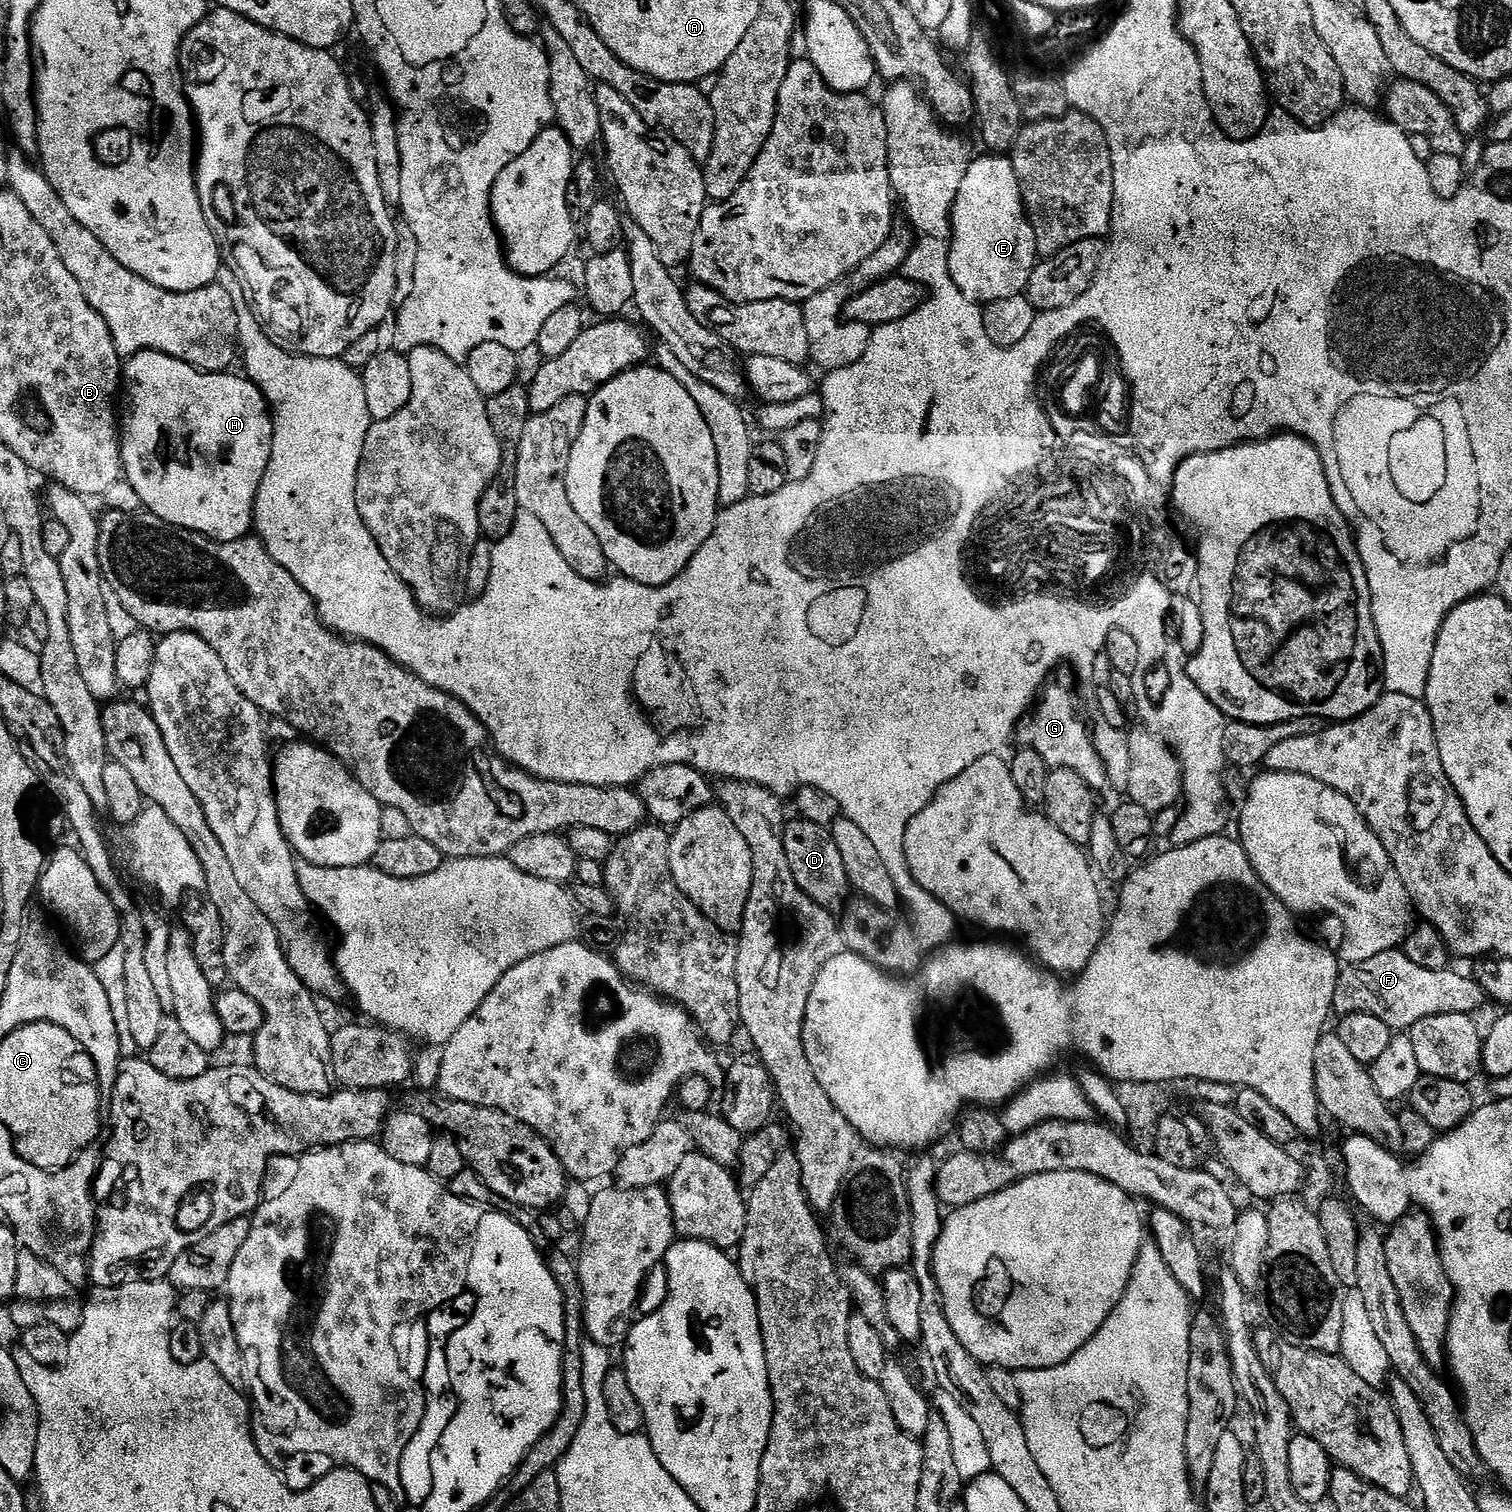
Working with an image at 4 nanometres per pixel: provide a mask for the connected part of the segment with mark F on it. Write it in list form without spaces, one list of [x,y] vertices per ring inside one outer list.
[[[1403,950],[1374,954],[1366,962],[1344,964],[1334,990],[1333,1013],[1337,1017],[1355,1012],[1374,1014],[1374,1018],[1382,1018],[1393,1030],[1411,1030],[1422,1018],[1438,1014],[1472,1016],[1486,1003],[1485,992],[1471,975],[1452,971],[1451,967],[1426,970],[1426,966],[1410,962]]]

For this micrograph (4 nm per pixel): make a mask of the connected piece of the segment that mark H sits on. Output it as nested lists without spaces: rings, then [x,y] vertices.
[[[146,350],[127,357],[122,368],[122,392],[128,395],[128,413],[123,413],[120,429],[120,462],[123,479],[134,486],[141,505],[153,512],[162,522],[185,528],[208,536],[218,542],[234,542],[249,535],[254,528],[256,511],[256,495],[258,486],[262,486],[262,474],[266,474],[266,466],[270,466],[270,450],[274,446],[274,426],[268,402],[260,392],[260,387],[243,375],[232,376],[228,372],[199,372],[194,366],[182,362],[178,358],[170,358],[161,352]]]

